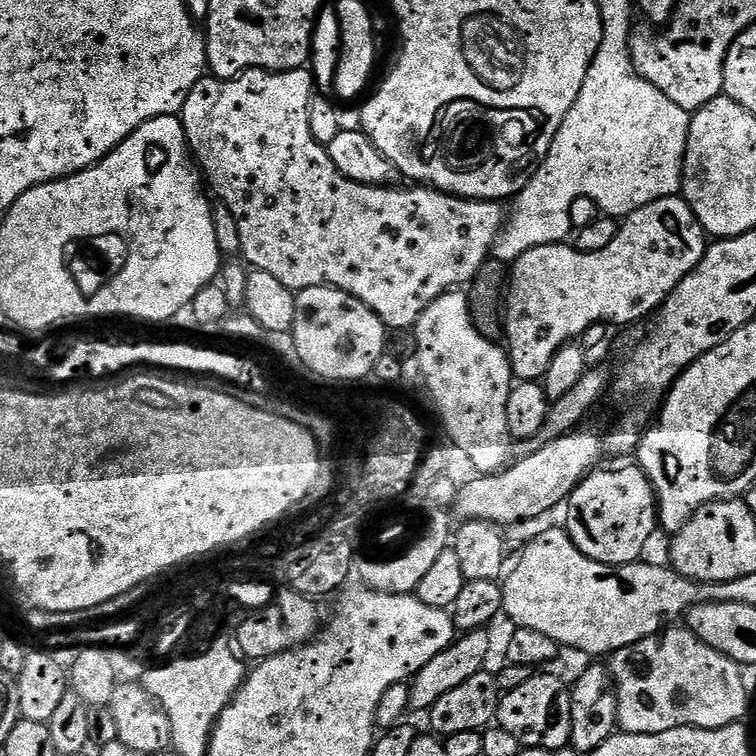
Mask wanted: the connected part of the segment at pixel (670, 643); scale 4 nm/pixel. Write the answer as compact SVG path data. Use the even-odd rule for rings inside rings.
M668 626L659 634L647 636L638 642L634 642L625 648L619 648L616 652L611 653L610 671L615 687L618 689L618 699L616 701L616 714L618 717L618 728L621 733L629 736L653 736L662 734L666 730L675 728L724 728L728 724L734 724L743 721L744 715L748 712L748 688L744 685L744 676L741 665L734 663L730 658L726 658L718 650L706 646L701 642L694 633L688 631L684 626Z

